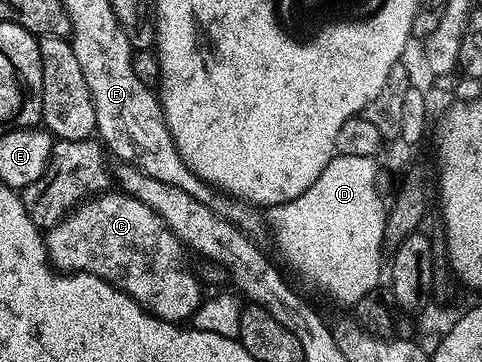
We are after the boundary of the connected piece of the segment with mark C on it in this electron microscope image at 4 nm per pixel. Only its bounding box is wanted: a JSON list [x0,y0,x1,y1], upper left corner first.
[46,189,201,325]

